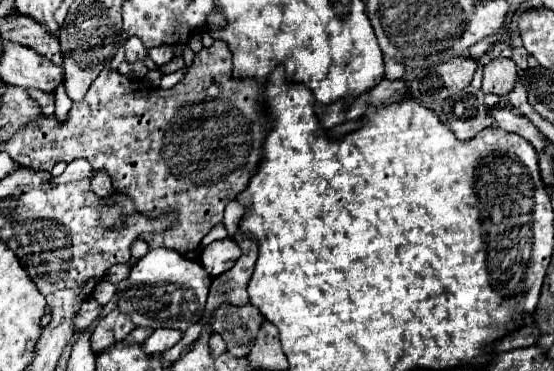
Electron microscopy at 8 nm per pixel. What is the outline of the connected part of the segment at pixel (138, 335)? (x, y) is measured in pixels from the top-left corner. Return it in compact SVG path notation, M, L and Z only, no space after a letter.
M135 328L135 330L123 340L123 344L141 344L151 332L153 332L151 328Z

